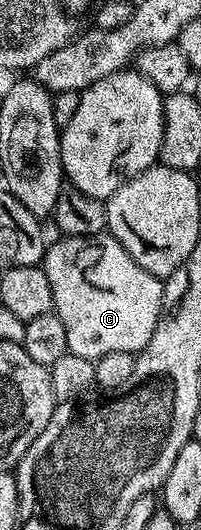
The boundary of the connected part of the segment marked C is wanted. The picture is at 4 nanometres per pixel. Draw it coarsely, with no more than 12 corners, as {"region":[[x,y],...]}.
{"region":[[108,233],[45,248],[68,352],[140,352],[163,280]]}

